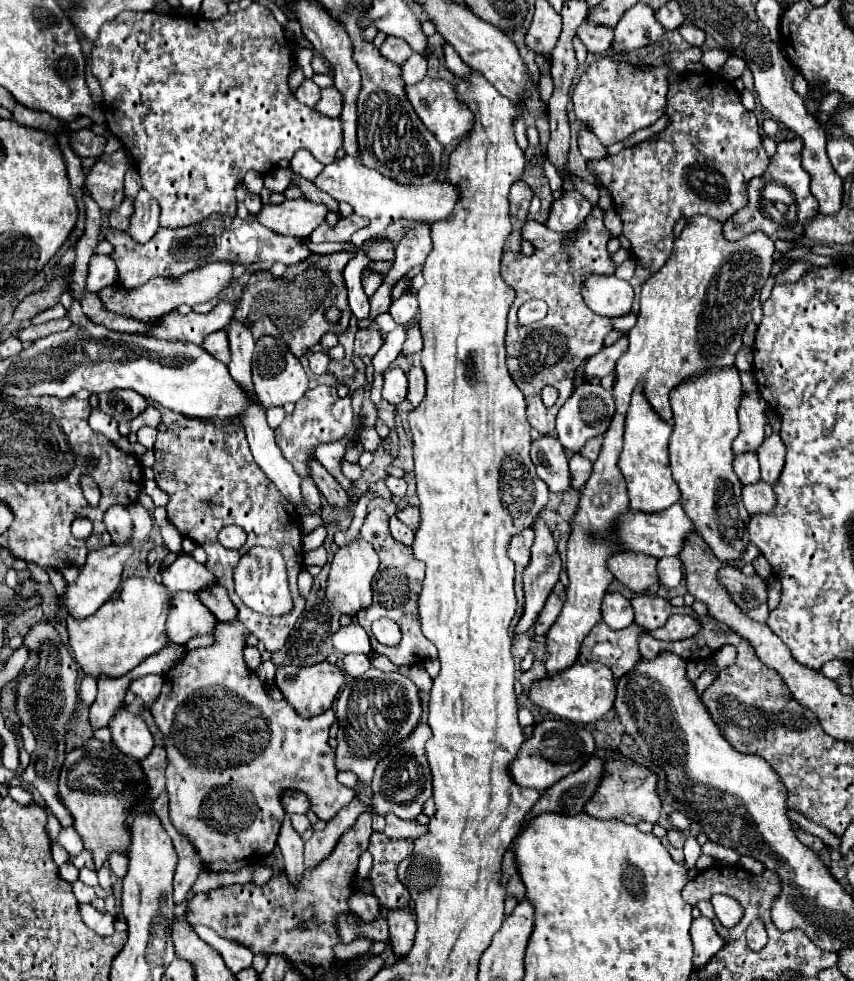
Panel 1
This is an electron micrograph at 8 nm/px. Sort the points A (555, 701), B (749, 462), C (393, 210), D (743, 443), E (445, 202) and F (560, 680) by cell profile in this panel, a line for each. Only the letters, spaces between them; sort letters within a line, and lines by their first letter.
A F
B
C E
D

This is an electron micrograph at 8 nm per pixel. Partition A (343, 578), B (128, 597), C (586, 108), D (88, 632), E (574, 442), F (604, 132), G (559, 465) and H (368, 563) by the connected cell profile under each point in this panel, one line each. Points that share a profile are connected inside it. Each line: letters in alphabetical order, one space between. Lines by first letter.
A H
B D
C F
E
G

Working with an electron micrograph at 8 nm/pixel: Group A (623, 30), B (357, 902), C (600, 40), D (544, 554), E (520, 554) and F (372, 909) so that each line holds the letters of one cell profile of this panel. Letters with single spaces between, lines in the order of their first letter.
A
B F
C
D
E

